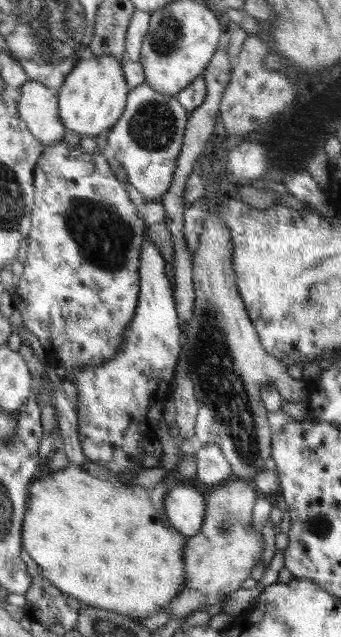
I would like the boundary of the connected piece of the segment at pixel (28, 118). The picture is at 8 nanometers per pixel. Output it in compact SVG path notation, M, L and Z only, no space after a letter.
M28 79L19 90L22 95L16 103L30 133L43 144L62 141L65 128L58 115L57 90L32 79Z

